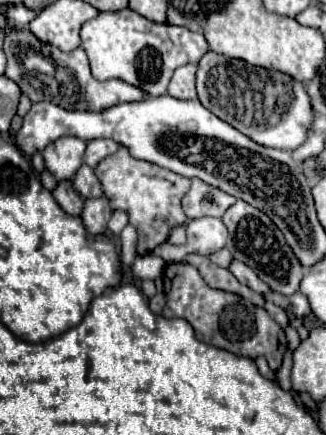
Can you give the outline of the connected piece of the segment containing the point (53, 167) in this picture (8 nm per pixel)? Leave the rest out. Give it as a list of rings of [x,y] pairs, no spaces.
[[[61,137],[43,149],[45,167],[55,175],[57,181],[71,179],[83,163],[83,153],[85,153],[83,139]]]

